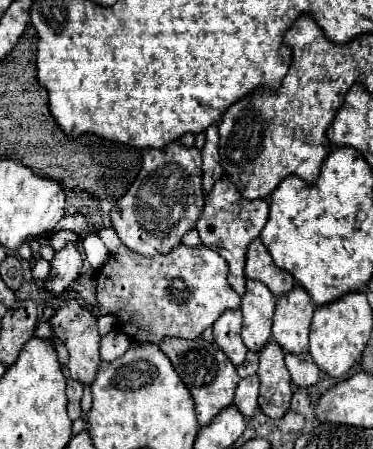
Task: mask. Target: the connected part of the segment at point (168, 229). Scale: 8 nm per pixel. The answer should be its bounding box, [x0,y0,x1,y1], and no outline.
[110,141,202,257]

